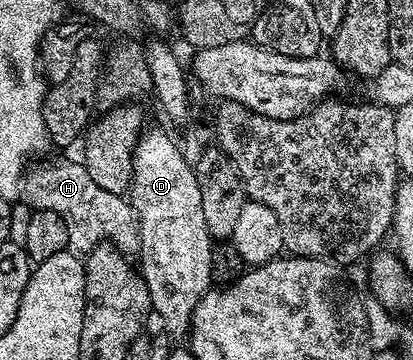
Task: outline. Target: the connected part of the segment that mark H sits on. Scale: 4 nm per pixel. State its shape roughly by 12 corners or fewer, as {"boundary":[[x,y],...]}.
{"boundary":[[82,161],[25,174],[25,198],[57,212],[69,248],[107,241],[131,256],[139,227],[130,201],[99,187]]}

